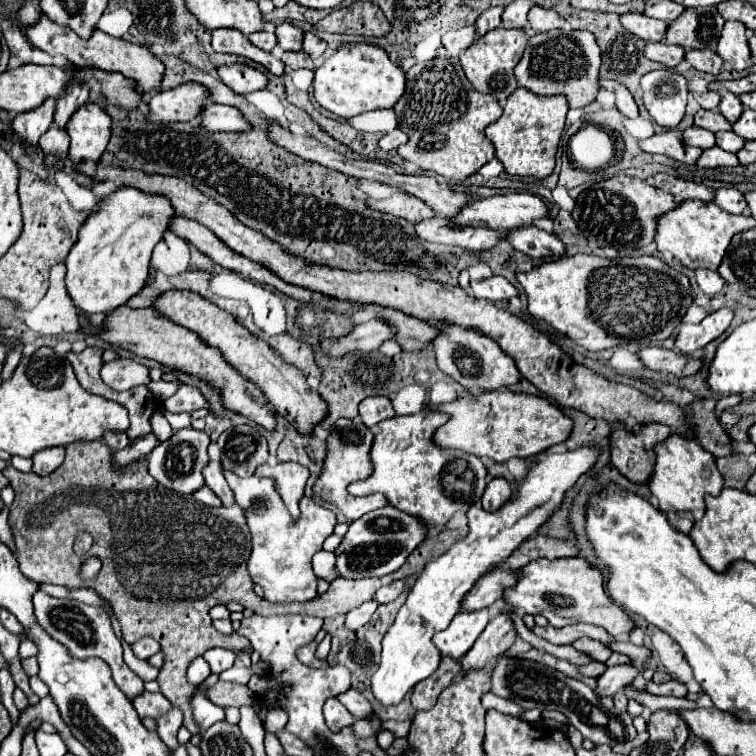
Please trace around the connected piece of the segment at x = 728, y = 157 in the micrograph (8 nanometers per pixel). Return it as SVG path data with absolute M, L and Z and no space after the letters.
M710 147L704 149L702 157L696 163L698 167L730 167L730 165L738 165L738 157L734 153L728 153L720 147Z

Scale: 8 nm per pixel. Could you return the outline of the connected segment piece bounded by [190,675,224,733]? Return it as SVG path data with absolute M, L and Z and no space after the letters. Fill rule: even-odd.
M210 675L204 683L200 683L196 687L194 695L190 697L190 707L192 707L192 713L194 713L194 721L200 727L200 733L204 733L210 725L214 725L217 721L224 719L224 709L218 707L218 705L214 705L206 697L208 687L212 687L216 681L218 681L218 675Z

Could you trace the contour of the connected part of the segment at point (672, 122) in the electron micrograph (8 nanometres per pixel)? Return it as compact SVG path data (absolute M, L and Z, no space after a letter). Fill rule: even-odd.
M672 69L650 71L640 79L644 105L654 121L666 129L676 129L684 119L688 85L686 79Z

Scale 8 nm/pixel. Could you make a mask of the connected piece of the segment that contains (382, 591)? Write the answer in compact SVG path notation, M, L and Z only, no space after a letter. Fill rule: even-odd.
M404 579L404 581L394 581L394 583L390 583L390 585L386 585L386 587L380 587L378 591L376 591L376 595L374 595L374 599L378 601L378 603L390 603L390 601L394 601L404 589L408 589L412 585L412 579Z

